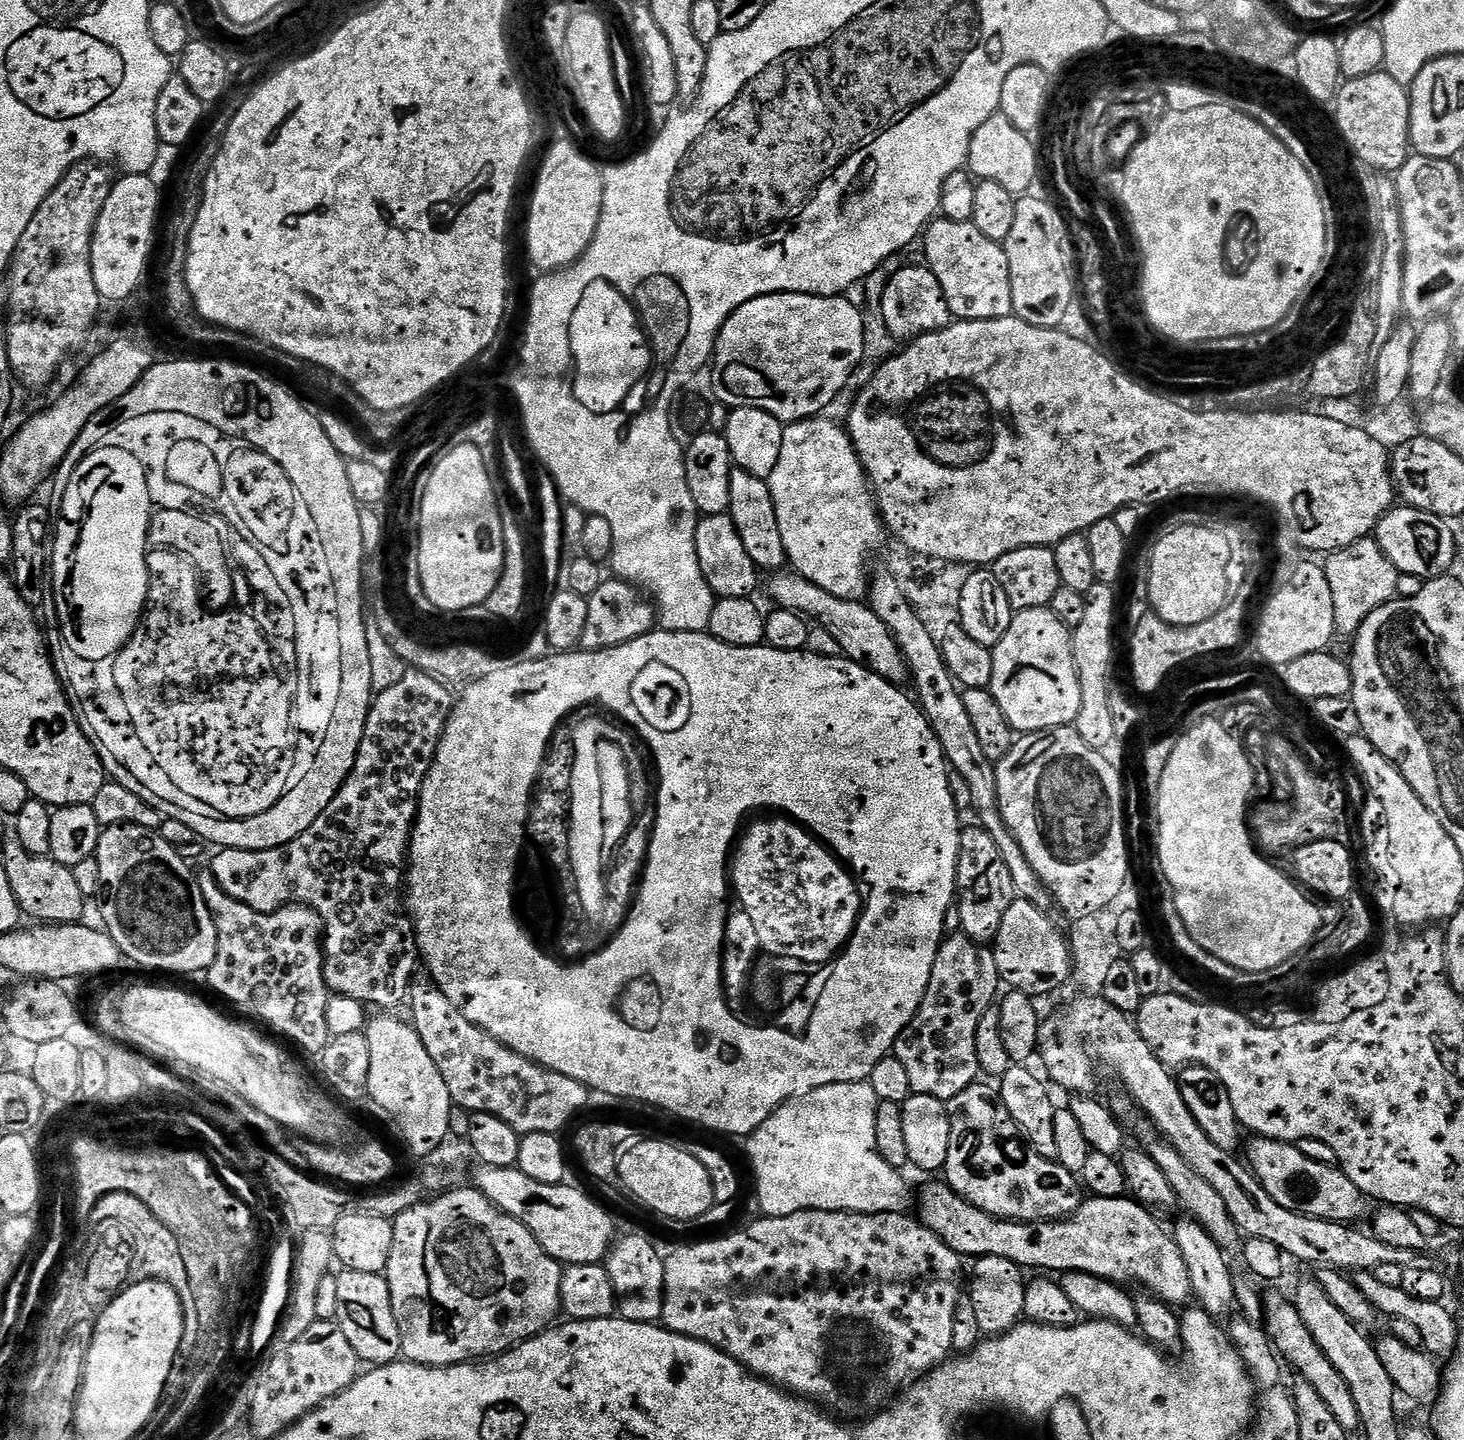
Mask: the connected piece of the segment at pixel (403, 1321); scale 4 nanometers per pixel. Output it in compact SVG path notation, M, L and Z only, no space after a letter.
M474 1186L468 1188L456 1188L446 1190L433 1198L425 1199L423 1204L414 1206L397 1216L392 1229L394 1230L394 1246L390 1246L390 1262L386 1269L386 1279L390 1286L390 1302L394 1306L394 1318L398 1322L400 1331L400 1350L403 1359L410 1364L425 1364L431 1368L445 1368L455 1364L469 1363L470 1358L495 1358L501 1352L507 1352L510 1348L531 1340L540 1332L545 1331L553 1323L555 1316L561 1315L560 1311L560 1287L562 1286L562 1265L555 1260L510 1214L502 1209L496 1208L490 1201Z

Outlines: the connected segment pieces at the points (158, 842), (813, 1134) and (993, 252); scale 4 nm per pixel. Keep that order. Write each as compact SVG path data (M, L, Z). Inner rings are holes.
M122 824L116 826L105 827L100 833L99 844L96 847L96 861L99 870L99 897L100 912L104 922L103 927L108 936L114 938L115 944L125 956L127 961L132 961L146 970L154 972L160 970L162 972L172 972L174 974L194 974L200 972L205 973L208 968L216 961L217 956L217 926L216 920L213 918L212 912L209 910L209 904L202 894L199 877L197 873L188 866L187 862L182 858L183 854L177 847L172 846L164 840L159 831L150 830L138 825Z
M856 1081L854 1083L832 1083L830 1086L818 1087L800 1096L793 1096L772 1112L766 1122L758 1127L745 1139L746 1152L756 1178L756 1196L761 1213L768 1217L788 1217L790 1214L806 1212L810 1209L822 1210L823 1212L858 1212L880 1213L903 1209L908 1200L908 1188L903 1173L892 1168L880 1154L878 1154L877 1142L875 1141L875 1119L879 1100L874 1088L868 1081Z
M941 215L939 218L933 219L928 227L922 233L922 244L924 240L924 260L923 263L932 271L934 278L938 278L938 286L942 286L942 294L946 298L946 302L950 306L953 317L956 320L997 320L998 318L1006 318L1012 315L1012 299L1010 298L1010 262L1006 262L1006 254L1004 253L1004 245L994 242L990 238L986 238L986 234L982 234L978 230L978 226L974 226L971 220L966 222L954 222L950 218Z

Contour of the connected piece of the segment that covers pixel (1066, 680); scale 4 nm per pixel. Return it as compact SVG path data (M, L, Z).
M1051 607L1031 608L1013 615L1010 630L992 649L994 658L994 678L990 689L992 697L1002 706L1006 722L1010 722L1013 732L1048 732L1052 728L1075 725L1078 710L1082 706L1082 690L1078 686L1078 674L1072 653L1072 633L1065 624L1058 622Z

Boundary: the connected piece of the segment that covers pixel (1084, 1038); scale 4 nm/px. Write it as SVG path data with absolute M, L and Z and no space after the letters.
M1099 994L1081 995L1069 1008L1060 1008L1053 1016L1045 1015L1040 1022L1037 1036L1038 1059L1040 1058L1045 1070L1048 1071L1047 1079L1057 1089L1065 1088L1066 1091L1072 1092L1071 1094L1095 1093L1092 1091L1096 1088L1096 1064L1109 1068L1124 1083L1123 1091L1132 1097L1134 1103L1140 1107L1140 1111L1151 1120L1156 1131L1174 1146L1174 1150L1178 1150L1178 1154L1182 1154L1182 1158L1186 1158L1190 1166L1194 1166L1194 1170L1198 1170L1198 1174L1202 1174L1202 1178L1206 1178L1206 1182L1210 1182L1210 1186L1214 1186L1214 1191L1222 1198L1222 1202L1226 1202L1226 1210L1230 1210L1230 1218L1234 1218L1241 1233L1245 1237L1266 1238L1266 1242L1274 1242L1274 1246L1284 1251L1285 1257L1292 1259L1293 1256L1294 1259L1301 1260L1304 1264L1312 1264L1311 1266L1316 1268L1338 1268L1345 1274L1371 1272L1373 1268L1387 1264L1413 1263L1412 1250L1396 1249L1387 1245L1371 1231L1359 1232L1356 1229L1359 1227L1348 1222L1339 1224L1333 1220L1310 1218L1278 1206L1278 1202L1274 1202L1274 1198L1270 1198L1264 1187L1257 1182L1256 1175L1243 1159L1235 1160L1237 1157L1233 1153L1221 1150L1220 1147L1214 1146L1214 1142L1210 1142L1210 1138L1206 1138L1206 1130L1202 1130L1202 1126L1194 1122L1194 1114L1190 1114L1186 1102L1182 1102L1182 1090L1177 1077L1167 1064L1163 1064L1156 1057L1154 1050L1146 1046L1146 1038L1142 1038L1142 1034L1136 1029L1133 1017L1110 1006L1110 1002L1106 1002Z

